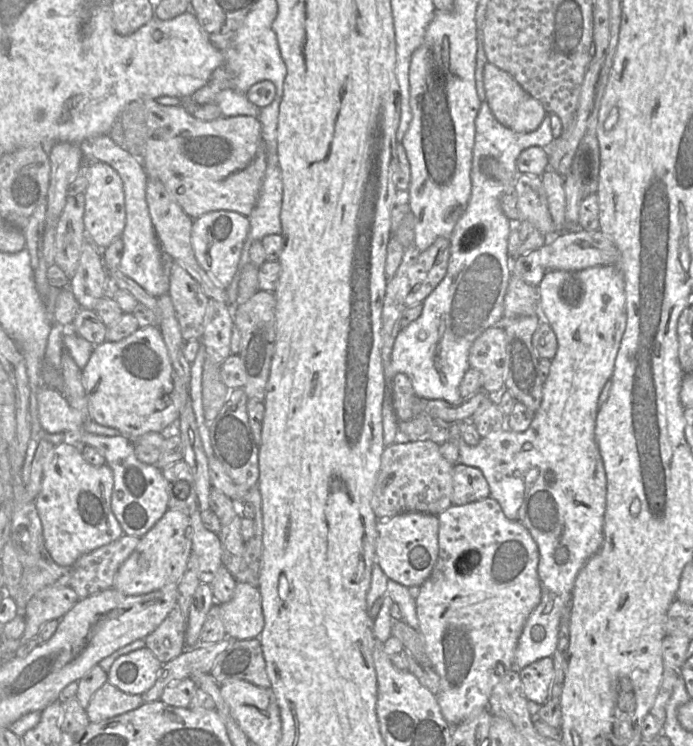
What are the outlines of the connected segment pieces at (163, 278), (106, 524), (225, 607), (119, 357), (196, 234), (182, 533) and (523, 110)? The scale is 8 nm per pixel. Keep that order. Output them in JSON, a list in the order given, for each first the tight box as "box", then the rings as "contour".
[{"box":[81,134,173,297],"contour":[[[109,134],[97,136],[90,140],[89,144],[81,146],[87,157],[111,166],[119,174],[123,183],[126,223],[121,234],[123,254],[118,270],[152,296],[159,297],[167,294],[170,286],[171,261],[173,260],[162,251],[153,228],[146,201],[146,185],[149,177],[142,162],[126,149],[116,145]]]},{"box":[34,443,123,567],"contour":[[[61,443],[52,449],[45,465],[39,494],[34,500],[42,524],[44,546],[53,561],[64,567],[71,567],[82,555],[117,540],[123,534],[122,528],[111,510],[113,472],[108,465],[95,467],[87,463],[81,447],[72,443]]]},{"box":[219,582,264,640],"contour":[[[237,582],[231,600],[219,604],[219,608],[226,637],[239,640],[259,638],[264,617],[257,587]]]},{"box":[81,326,188,441],"contour":[[[158,326],[138,328],[120,341],[105,340],[94,347],[89,361],[81,371],[87,399],[87,416],[92,421],[115,428],[131,441],[150,432],[167,433],[176,429],[181,410],[187,401],[188,385],[176,375]]]},{"box":[191,211,250,290],"contour":[[[233,211],[208,212],[193,221],[191,245],[195,259],[224,290],[230,285],[240,260],[242,248],[250,231],[248,217]]]},{"box":[111,509,191,596],"contour":[[[168,509],[156,524],[143,535],[134,551],[119,567],[111,588],[127,596],[148,594],[167,585],[177,584],[191,554],[189,516]]]},{"box":[483,63,548,133],"contour":[[[491,63],[485,64],[483,82],[486,102],[503,126],[518,133],[528,133],[535,131],[548,115],[542,104],[528,94],[510,74]]]}]

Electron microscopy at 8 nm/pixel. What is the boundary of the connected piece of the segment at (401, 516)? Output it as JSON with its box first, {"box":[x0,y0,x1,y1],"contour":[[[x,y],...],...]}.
{"box":[375,512,438,587],"contour":[[[402,512],[389,519],[380,519],[377,521],[375,562],[388,579],[406,587],[421,586],[438,557],[438,532],[438,516],[433,514]]]}

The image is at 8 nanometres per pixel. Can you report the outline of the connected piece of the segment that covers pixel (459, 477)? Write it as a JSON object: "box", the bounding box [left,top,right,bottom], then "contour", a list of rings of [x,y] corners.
{"box":[452,462,490,505],"contour":[[[460,462],[453,466],[452,503],[464,505],[490,496],[489,485],[482,472]]]}

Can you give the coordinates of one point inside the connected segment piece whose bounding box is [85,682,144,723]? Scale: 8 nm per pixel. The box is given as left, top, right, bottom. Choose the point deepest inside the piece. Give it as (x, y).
(108, 701)

